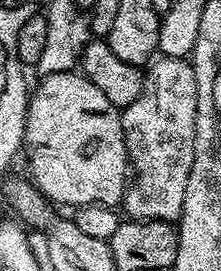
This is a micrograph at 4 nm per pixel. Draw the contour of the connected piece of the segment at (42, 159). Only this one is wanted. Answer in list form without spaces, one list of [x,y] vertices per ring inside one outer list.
[[[82,72],[49,74],[39,82],[27,102],[27,126],[23,132],[25,157],[27,153],[27,165],[31,168],[30,180],[56,206],[118,206],[129,184],[129,162],[120,110],[109,103],[104,93],[93,87],[91,80]]]

